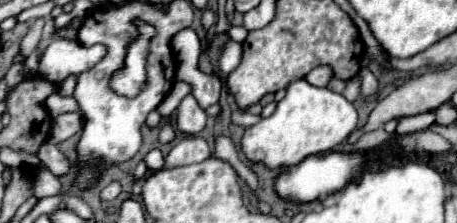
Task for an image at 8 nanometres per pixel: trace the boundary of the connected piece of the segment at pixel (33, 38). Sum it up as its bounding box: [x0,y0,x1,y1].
[21,19,43,59]

